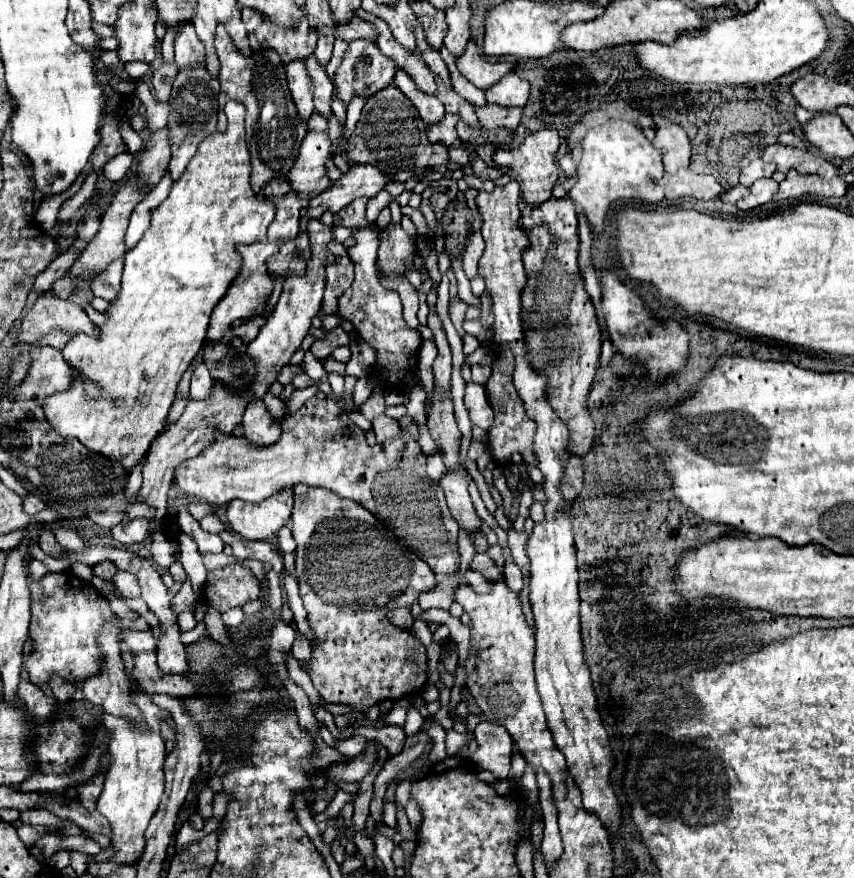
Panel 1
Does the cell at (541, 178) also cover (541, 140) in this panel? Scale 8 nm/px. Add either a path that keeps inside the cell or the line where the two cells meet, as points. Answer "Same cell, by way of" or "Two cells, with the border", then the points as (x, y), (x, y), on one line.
Same cell, by way of (548, 169)

